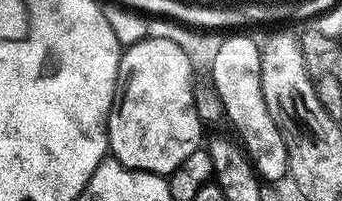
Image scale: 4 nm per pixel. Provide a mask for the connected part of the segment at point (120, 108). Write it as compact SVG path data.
M149 38L143 39L137 45L126 48L119 56L119 76L115 86L116 103L111 107L111 112L107 118L107 145L110 154L117 161L121 161L121 165L125 165L134 171L148 171L154 175L169 177L173 173L173 169L177 169L177 165L181 165L181 161L185 161L185 157L189 157L189 153L200 150L201 144L205 139L205 134L203 135L204 120L197 113L197 105L195 104L196 86L197 76L195 69L190 64L189 57L185 55L184 49L181 49L174 41Z

